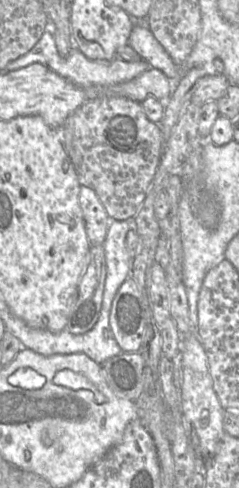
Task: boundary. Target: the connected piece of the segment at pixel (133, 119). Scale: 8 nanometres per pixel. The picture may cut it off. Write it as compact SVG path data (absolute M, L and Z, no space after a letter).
M114 96L88 100L67 118L67 123L73 144L81 156L78 176L86 180L85 186L94 190L109 217L119 221L133 219L144 202L165 147L159 124L147 118L139 102Z

